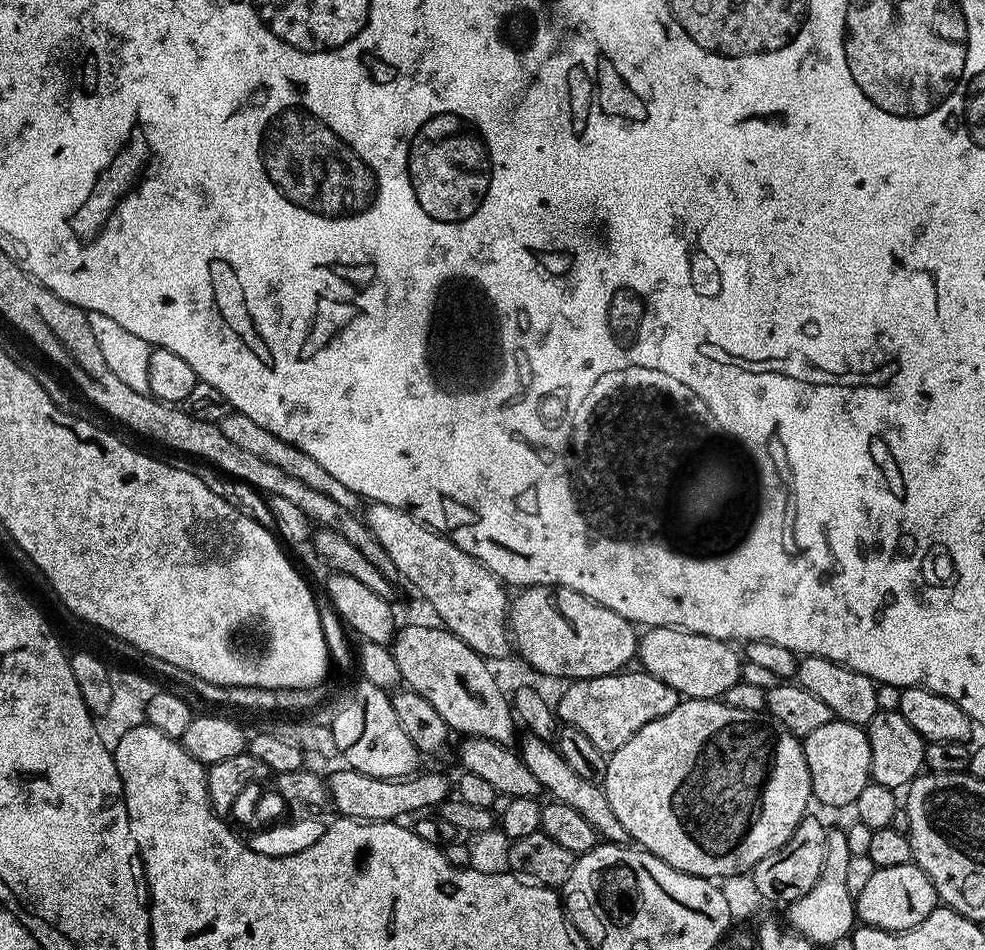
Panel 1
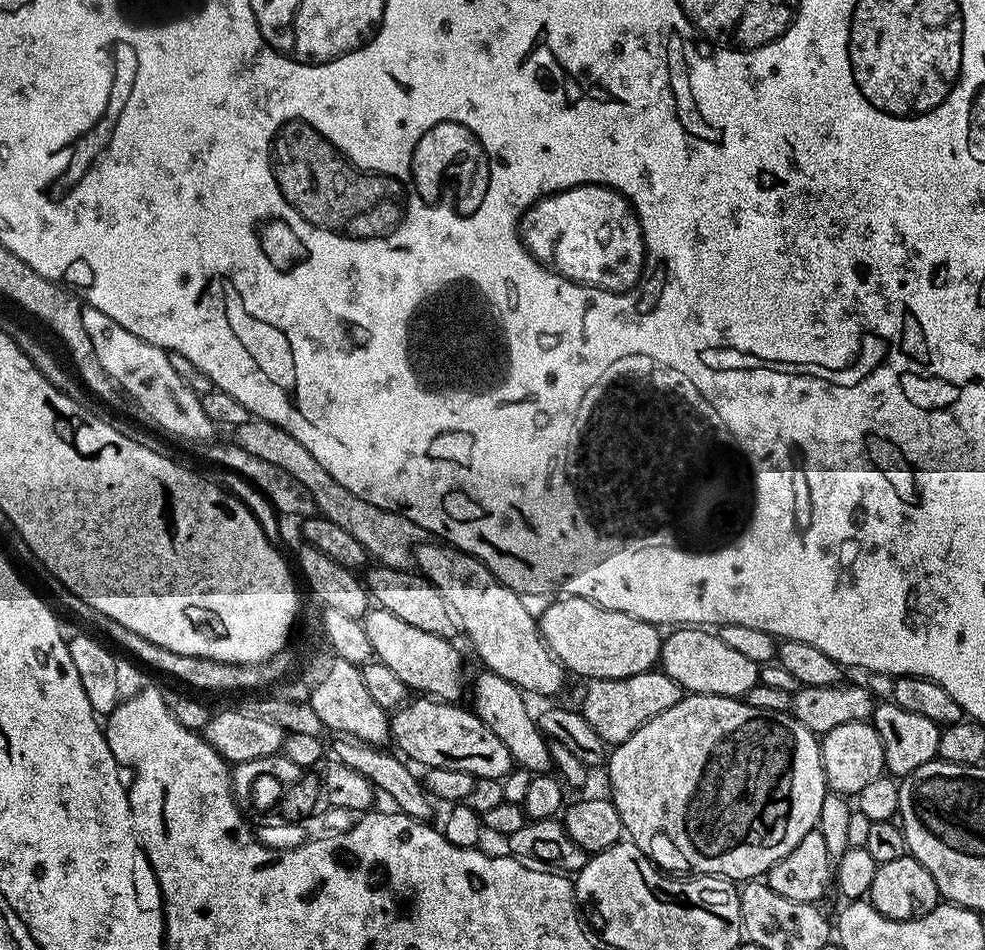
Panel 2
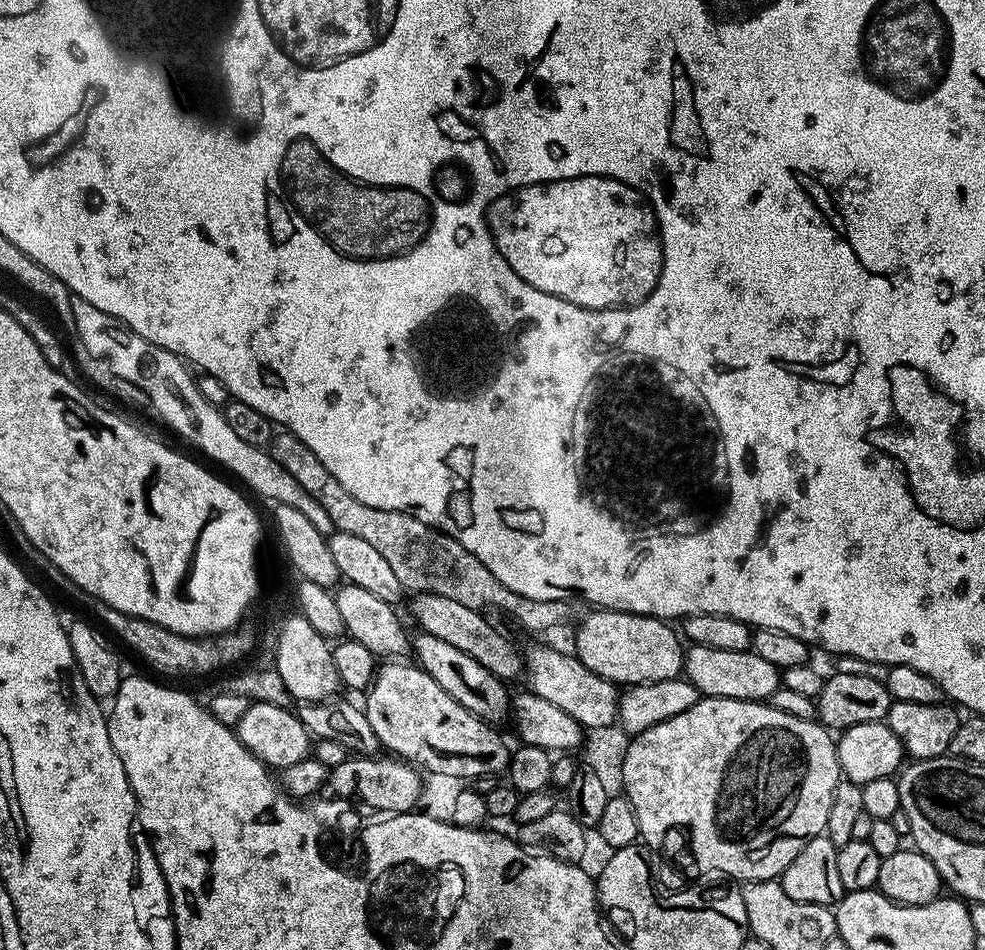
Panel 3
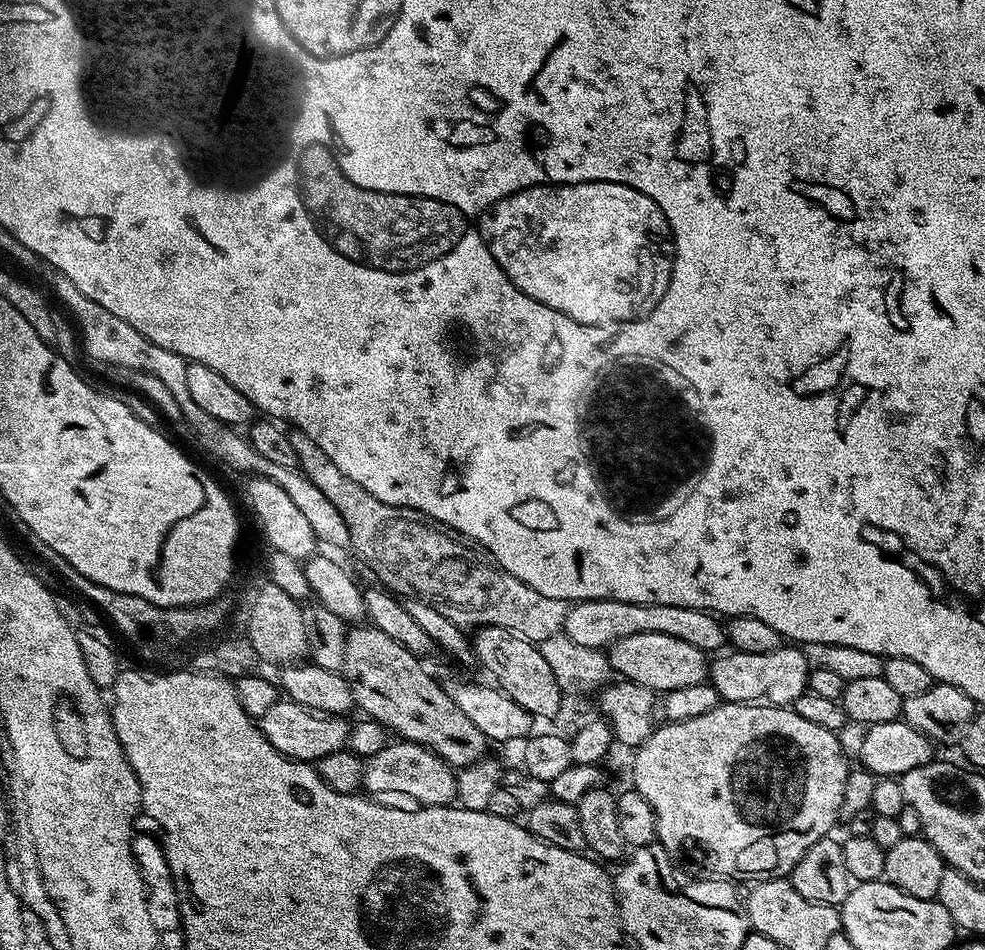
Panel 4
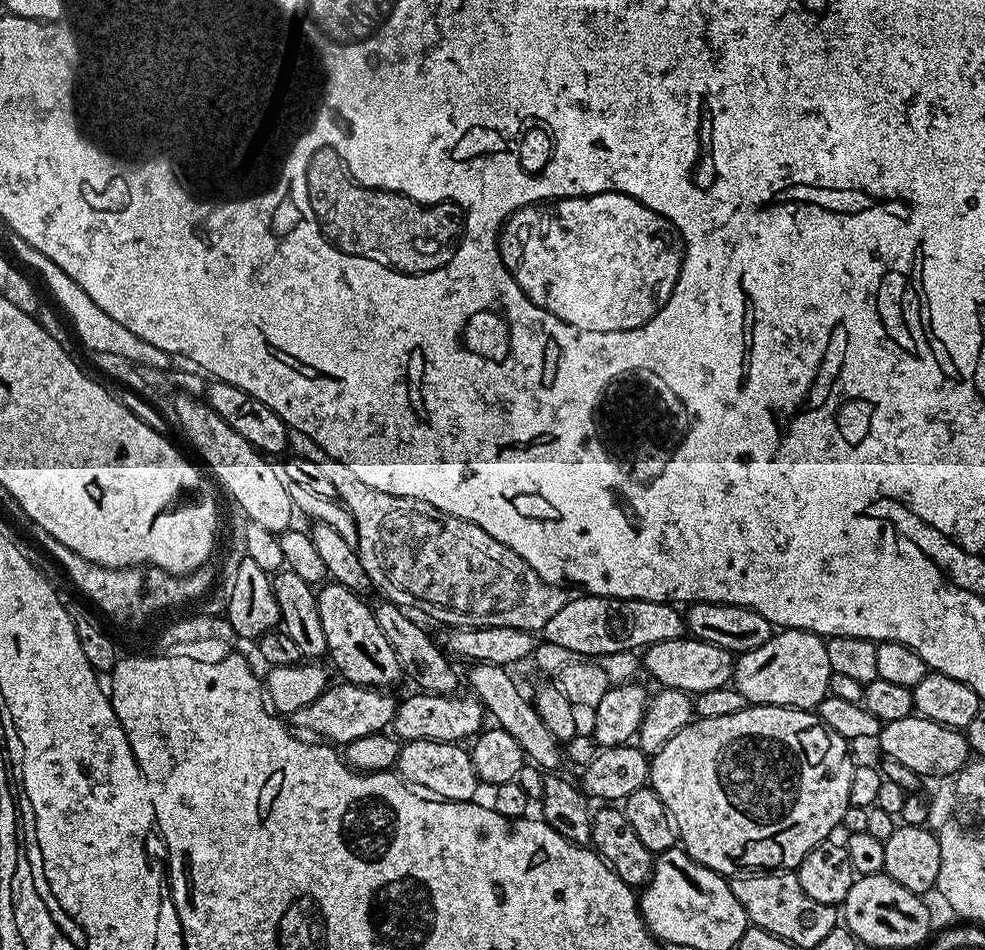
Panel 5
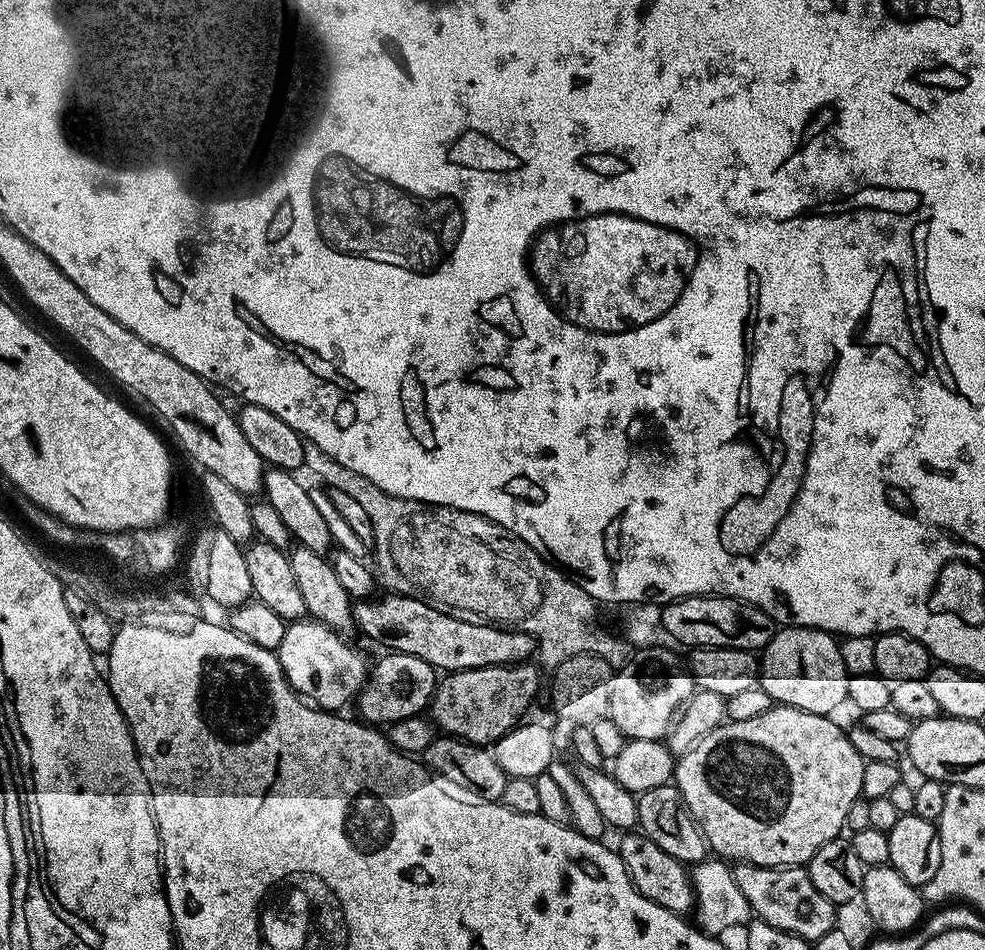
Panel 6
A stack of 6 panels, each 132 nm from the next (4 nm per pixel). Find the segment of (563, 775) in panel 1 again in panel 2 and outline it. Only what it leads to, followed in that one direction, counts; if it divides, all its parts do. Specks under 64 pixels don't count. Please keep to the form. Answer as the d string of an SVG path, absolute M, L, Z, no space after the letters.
M480 670L476 681L473 684L471 681L470 696L471 692L471 711L502 741L502 746L510 750L513 765L525 768L533 774L547 773L552 768L552 759L548 757L548 740L540 731L538 720L526 711L524 693L510 682L506 682L506 678L487 670Z

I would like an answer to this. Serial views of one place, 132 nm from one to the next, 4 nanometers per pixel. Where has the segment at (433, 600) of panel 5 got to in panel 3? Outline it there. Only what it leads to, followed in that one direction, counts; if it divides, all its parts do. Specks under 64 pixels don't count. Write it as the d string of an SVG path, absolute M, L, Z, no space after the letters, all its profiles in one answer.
M281 431L273 435L270 455L276 459L295 480L330 514L333 529L337 532L355 534L370 546L376 547L386 557L388 565L394 569L398 582L409 593L425 592L426 594L442 594L442 598L454 598L454 602L462 602L462 606L483 613L486 608L497 608L500 612L509 612L528 632L548 632L568 620L567 600L531 600L525 596L514 594L462 542L450 538L444 532L431 528L426 522L418 522L405 512L394 510L378 510L374 506L366 506L366 502L358 502L350 490L342 487L342 482L314 458L314 450L310 450L292 432Z

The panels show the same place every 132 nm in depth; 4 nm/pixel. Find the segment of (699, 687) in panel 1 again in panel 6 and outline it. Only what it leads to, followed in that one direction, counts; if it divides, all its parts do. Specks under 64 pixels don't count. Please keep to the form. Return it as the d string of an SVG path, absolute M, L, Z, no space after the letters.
M784 626L777 631L759 657L758 687L766 690L777 705L828 716L848 698L848 677L837 637L816 628Z

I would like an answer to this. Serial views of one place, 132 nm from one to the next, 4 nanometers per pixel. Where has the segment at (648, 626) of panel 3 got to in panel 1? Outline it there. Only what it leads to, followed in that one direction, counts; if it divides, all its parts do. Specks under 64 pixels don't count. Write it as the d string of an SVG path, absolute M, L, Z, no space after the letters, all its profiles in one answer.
M533 584L517 592L508 609L510 640L532 672L561 676L569 682L589 680L612 676L637 659L638 632L622 614L580 592L550 584Z

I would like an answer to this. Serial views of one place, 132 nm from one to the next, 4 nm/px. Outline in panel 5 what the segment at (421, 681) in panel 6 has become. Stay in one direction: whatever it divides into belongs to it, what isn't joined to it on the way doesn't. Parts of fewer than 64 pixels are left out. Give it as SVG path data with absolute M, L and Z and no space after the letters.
M339 683L329 686L321 696L314 698L314 702L310 702L310 706L302 706L302 710L291 713L291 723L297 729L305 728L306 731L313 732L308 733L313 737L336 746L345 746L355 739L383 733L391 725L398 705L397 697L392 697L391 691L364 688L361 684Z

